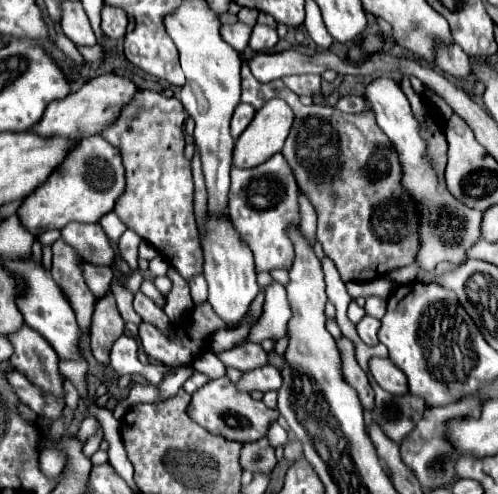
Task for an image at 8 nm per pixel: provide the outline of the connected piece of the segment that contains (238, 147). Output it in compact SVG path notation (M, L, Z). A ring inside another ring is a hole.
M271 98L259 108L251 120L251 124L245 128L245 132L235 140L235 152L233 152L233 164L241 168L253 168L265 162L267 158L273 156L273 152L279 152L285 138L289 136L289 130L293 126L295 114L289 108L289 104L281 98Z

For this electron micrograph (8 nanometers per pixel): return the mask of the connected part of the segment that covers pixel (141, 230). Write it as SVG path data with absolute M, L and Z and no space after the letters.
M137 90L121 108L119 118L101 130L101 136L121 152L125 166L127 186L115 202L115 214L189 280L203 272L203 252L193 212L191 164L183 156L185 118L185 108L175 96L167 98L153 90Z

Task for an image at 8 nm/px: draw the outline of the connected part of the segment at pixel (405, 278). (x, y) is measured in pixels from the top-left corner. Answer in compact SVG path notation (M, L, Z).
M415 262L415 264L411 264L411 266L405 266L405 268L399 268L399 270L389 272L387 278L389 278L391 282L395 282L395 284L409 284L409 282L415 280L417 270L419 270L419 266L417 266L417 262Z

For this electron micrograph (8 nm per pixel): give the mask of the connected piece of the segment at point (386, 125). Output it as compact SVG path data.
M381 76L367 86L365 96L375 110L377 124L389 136L399 154L399 162L403 166L403 186L409 190L409 194L413 194L413 200L417 202L421 214L421 250L417 254L419 266L423 270L433 270L443 260L461 264L465 260L465 250L479 240L481 212L457 202L447 188L439 190L435 170L431 168L431 162L423 158L425 140L419 136L419 122L413 118L409 100L403 94L401 86L393 78Z

